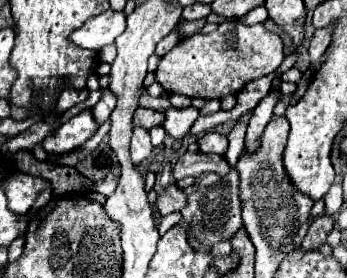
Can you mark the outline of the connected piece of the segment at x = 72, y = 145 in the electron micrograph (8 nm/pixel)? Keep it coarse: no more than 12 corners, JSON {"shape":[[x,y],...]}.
{"shape":[[88,107],[42,141],[46,153],[84,145],[98,123]]}

